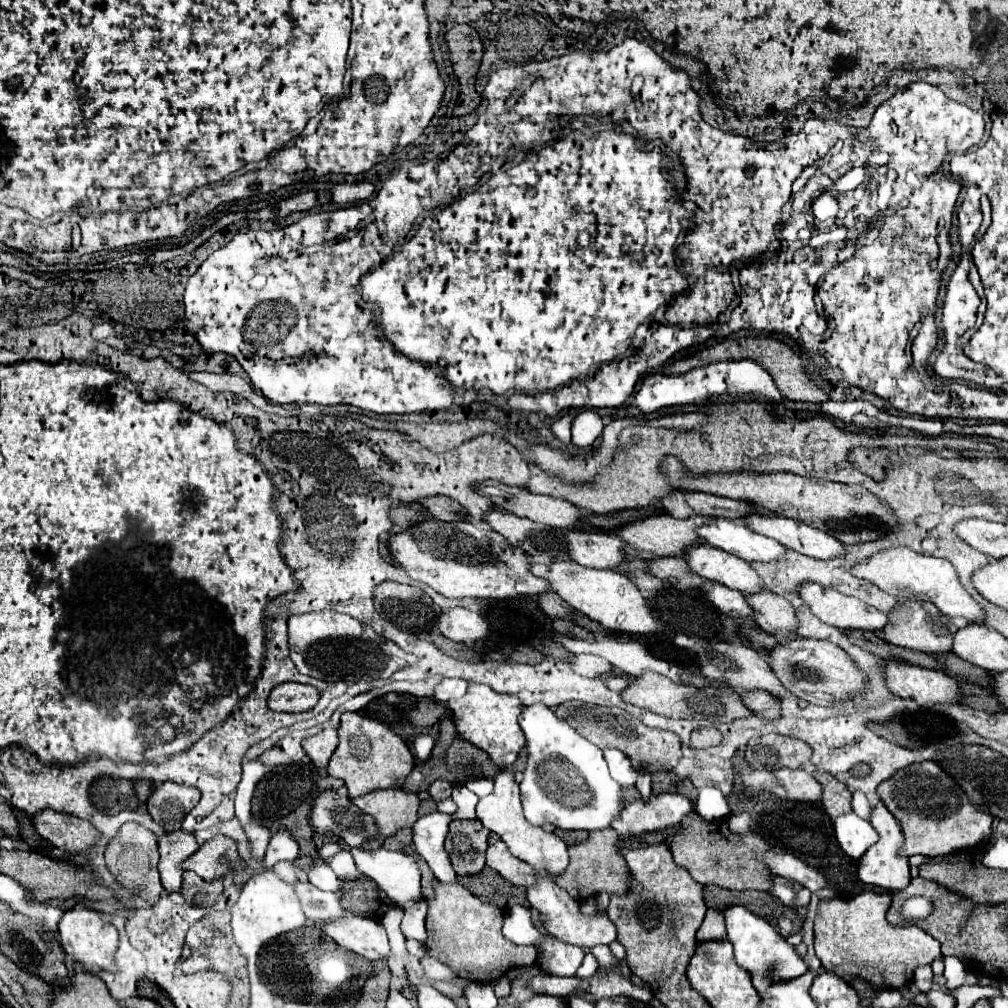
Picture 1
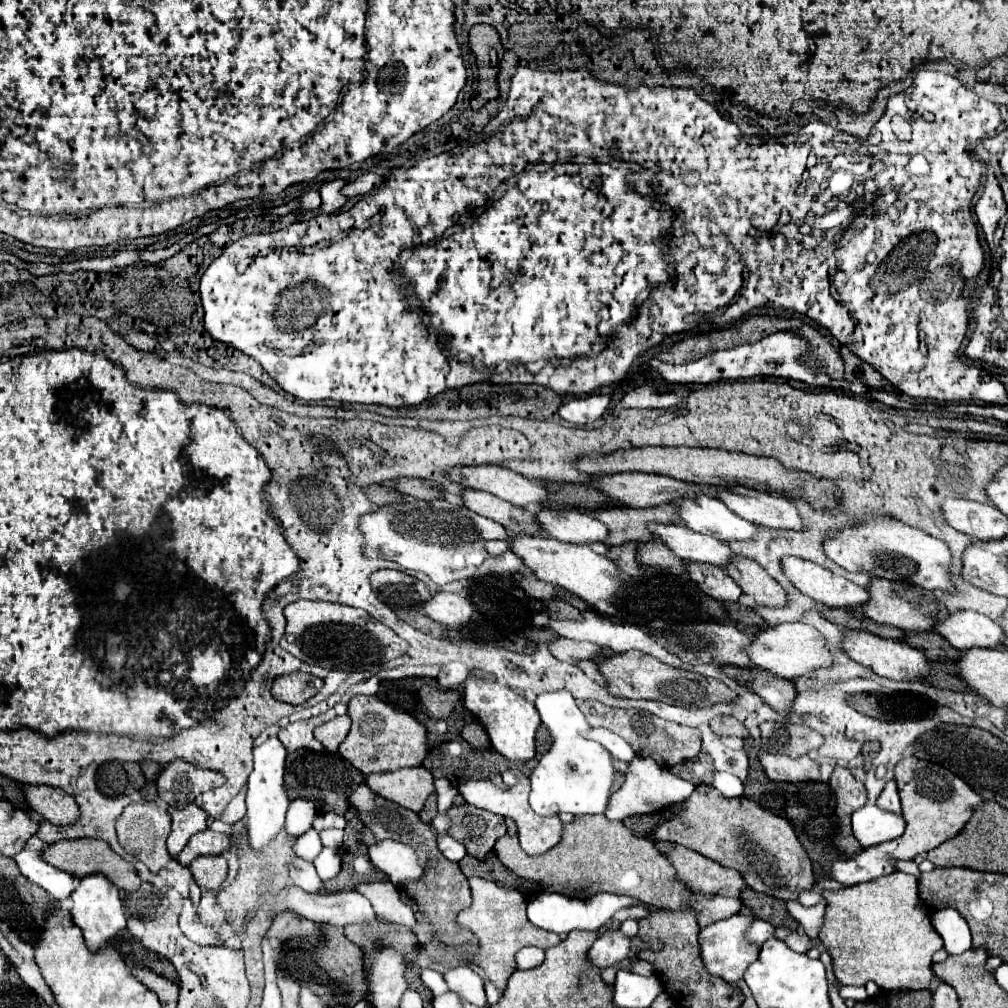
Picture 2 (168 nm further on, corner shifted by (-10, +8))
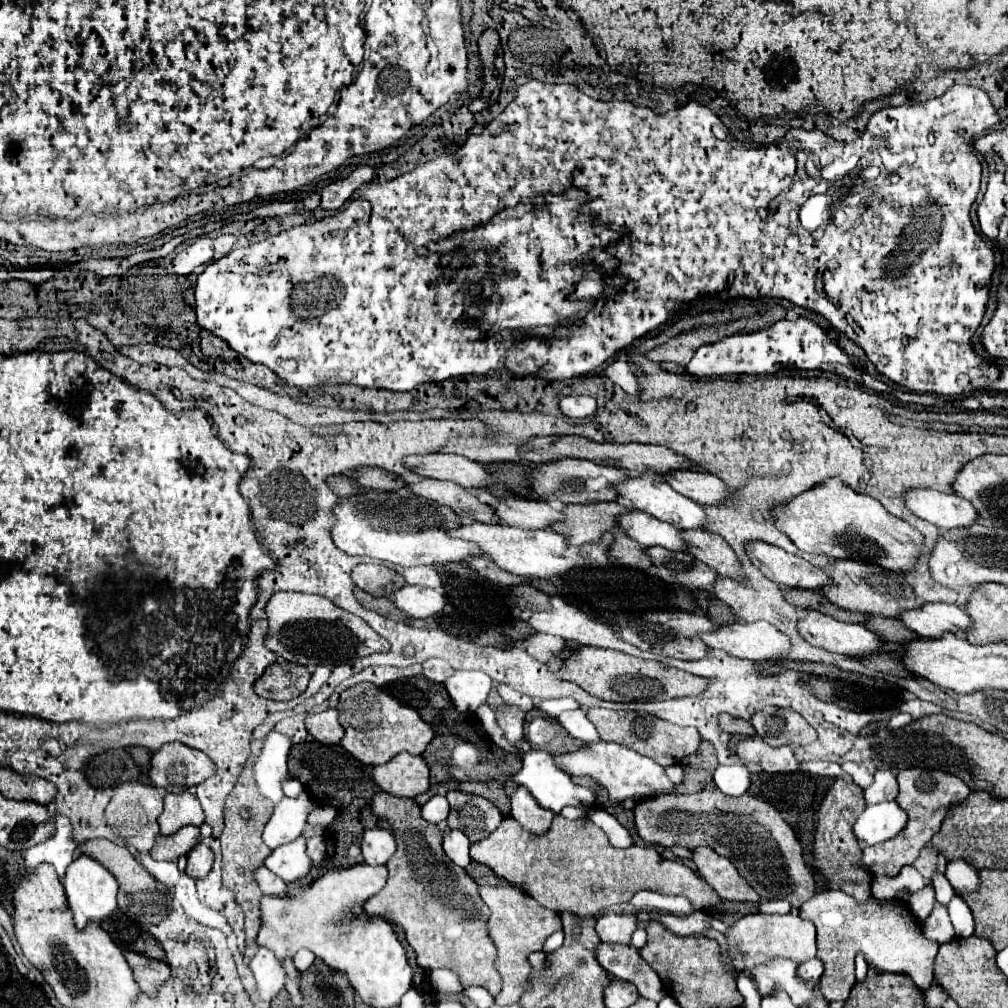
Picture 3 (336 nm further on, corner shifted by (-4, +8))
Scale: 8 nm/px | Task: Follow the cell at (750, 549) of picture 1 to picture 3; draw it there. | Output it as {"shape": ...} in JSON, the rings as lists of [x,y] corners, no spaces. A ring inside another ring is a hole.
{"shape":[[[638,475],[638,477],[630,477],[626,483],[622,483],[618,487],[618,493],[620,497],[628,499],[636,509],[640,511],[646,511],[650,515],[654,515],[656,519],[660,521],[666,521],[666,523],[672,523],[674,527],[678,529],[696,529],[696,531],[702,531],[706,529],[706,523],[708,523],[708,515],[706,515],[706,507],[680,495],[678,491],[674,491],[668,483],[656,483],[654,477],[650,475]]]}

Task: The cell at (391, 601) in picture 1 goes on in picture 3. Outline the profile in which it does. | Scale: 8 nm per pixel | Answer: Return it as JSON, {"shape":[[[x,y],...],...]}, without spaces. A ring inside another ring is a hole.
{"shape":[[[358,565],[352,573],[352,581],[372,597],[392,597],[396,589],[406,585],[400,573],[382,565]]]}

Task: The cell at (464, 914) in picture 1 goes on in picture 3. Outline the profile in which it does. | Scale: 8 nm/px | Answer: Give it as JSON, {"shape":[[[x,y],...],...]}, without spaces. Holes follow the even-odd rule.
{"shape":[[[482,885],[478,887],[482,901],[490,909],[490,919],[488,919],[488,935],[492,943],[498,949],[496,957],[496,969],[502,977],[502,991],[496,995],[498,1005],[512,1005],[518,1001],[520,993],[526,989],[526,977],[530,973],[530,963],[526,961],[526,955],[532,951],[540,951],[544,941],[554,933],[562,929],[560,915],[556,911],[544,909],[538,905],[530,895],[516,887],[488,887]]]}

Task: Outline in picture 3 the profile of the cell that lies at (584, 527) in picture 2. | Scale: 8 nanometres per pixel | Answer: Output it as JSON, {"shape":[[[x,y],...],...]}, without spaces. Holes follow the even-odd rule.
{"shape":[[[502,499],[496,507],[502,523],[516,525],[522,529],[550,529],[554,523],[564,521],[564,513],[552,509],[546,501],[530,501],[530,499]]]}

